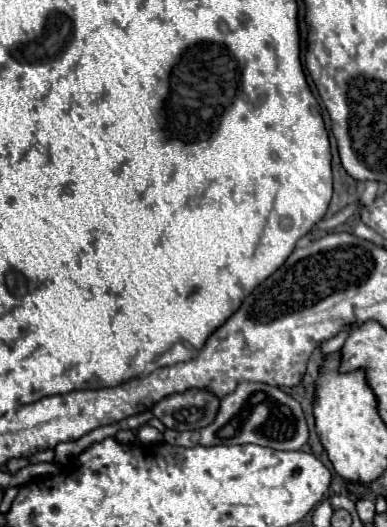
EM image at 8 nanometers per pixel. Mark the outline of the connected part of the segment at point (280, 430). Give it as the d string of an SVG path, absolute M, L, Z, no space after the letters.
M241 382L235 392L227 394L221 400L219 414L211 426L199 430L195 434L195 442L191 442L191 432L177 432L165 430L165 442L173 446L233 446L233 444L259 444L275 450L299 450L309 440L309 430L305 424L303 410L299 402L285 394L277 386L269 384L251 384Z

